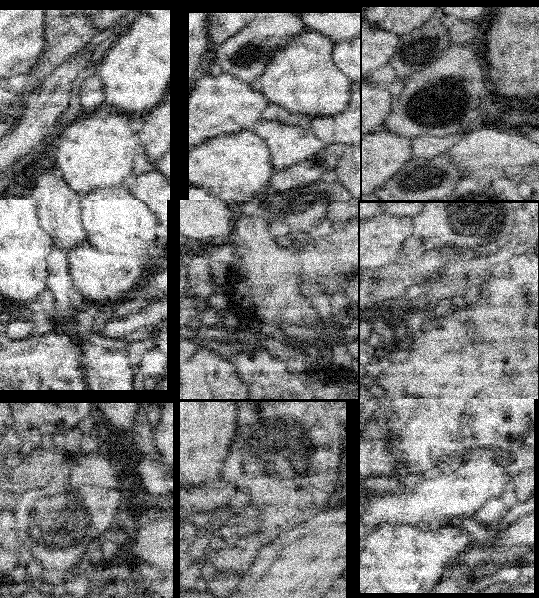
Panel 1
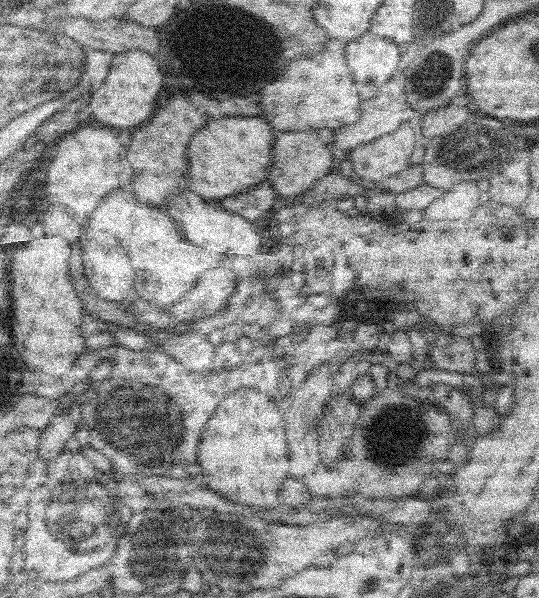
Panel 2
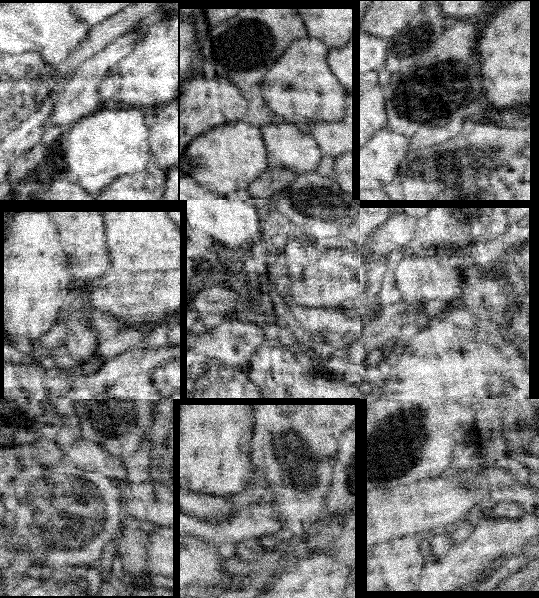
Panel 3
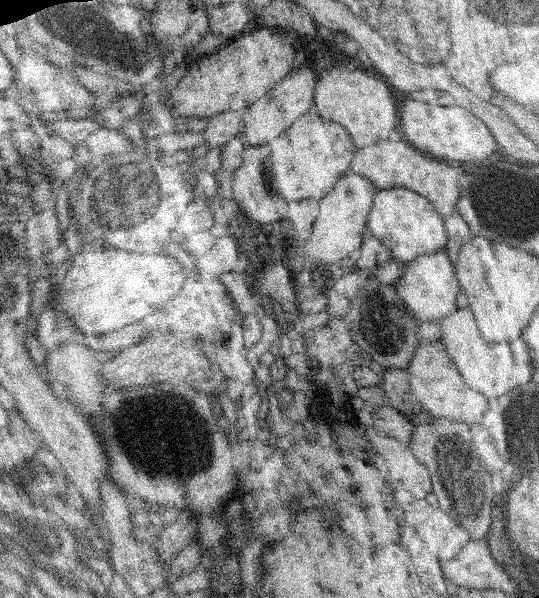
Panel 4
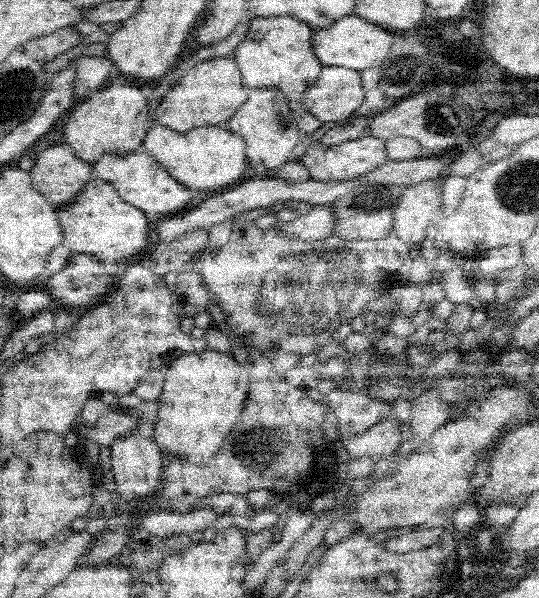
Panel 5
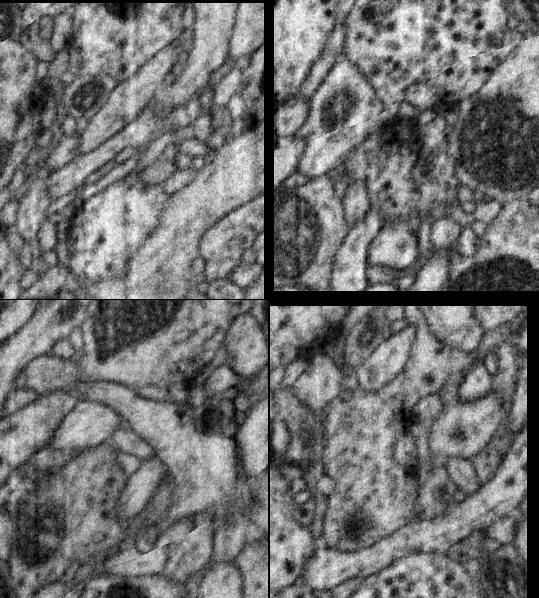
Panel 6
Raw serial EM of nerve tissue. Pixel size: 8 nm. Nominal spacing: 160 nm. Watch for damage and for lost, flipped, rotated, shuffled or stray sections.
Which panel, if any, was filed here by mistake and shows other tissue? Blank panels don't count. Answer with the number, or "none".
6

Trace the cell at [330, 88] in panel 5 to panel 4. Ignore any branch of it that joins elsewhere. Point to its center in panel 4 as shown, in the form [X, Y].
[492, 372]

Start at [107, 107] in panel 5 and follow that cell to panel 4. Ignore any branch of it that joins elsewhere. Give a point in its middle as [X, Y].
[359, 103]

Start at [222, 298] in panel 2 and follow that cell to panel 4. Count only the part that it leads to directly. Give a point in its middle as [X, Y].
[268, 210]

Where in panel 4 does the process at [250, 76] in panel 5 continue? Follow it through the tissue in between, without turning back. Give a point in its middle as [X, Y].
[500, 289]

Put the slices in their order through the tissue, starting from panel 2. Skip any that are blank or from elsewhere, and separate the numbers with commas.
2, 4, 3, 1, 5

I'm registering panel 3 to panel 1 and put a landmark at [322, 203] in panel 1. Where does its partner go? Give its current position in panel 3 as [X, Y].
[336, 210]

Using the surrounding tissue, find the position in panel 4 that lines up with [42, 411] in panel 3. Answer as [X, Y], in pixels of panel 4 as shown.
[110, 136]

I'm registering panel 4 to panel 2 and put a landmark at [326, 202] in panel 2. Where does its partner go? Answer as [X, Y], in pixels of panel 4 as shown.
[377, 333]

